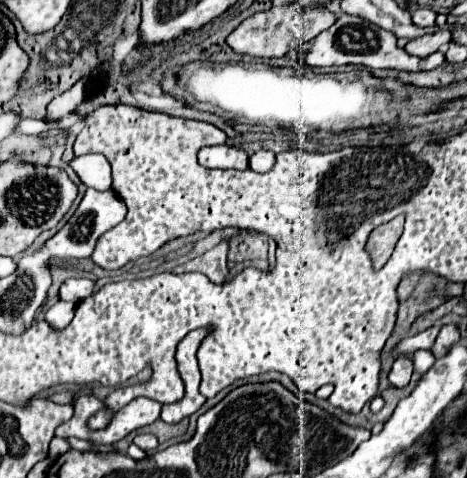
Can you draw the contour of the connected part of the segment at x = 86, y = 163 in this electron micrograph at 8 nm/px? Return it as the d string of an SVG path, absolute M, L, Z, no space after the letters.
M86 154L86 156L76 156L68 162L72 170L78 174L84 186L94 188L94 190L104 191L112 188L112 174L110 174L110 164L102 154Z

